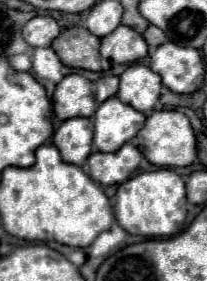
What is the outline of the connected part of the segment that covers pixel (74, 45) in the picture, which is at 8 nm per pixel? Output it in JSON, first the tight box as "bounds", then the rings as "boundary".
{"bounds":[52,27,100,71],"boundary":[[[84,27],[64,29],[54,39],[52,49],[68,67],[100,71],[100,39]]]}

